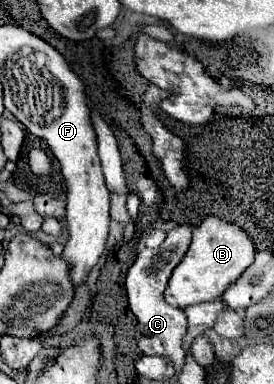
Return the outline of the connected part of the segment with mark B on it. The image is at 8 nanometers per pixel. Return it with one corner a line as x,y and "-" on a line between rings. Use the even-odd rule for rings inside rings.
205,217
201,225
193,227
193,241
183,255
181,263
173,269
173,275
165,289
165,299
169,305
185,309
195,303
215,301
223,295
227,285
235,283
241,273
253,263
255,249
251,239
233,223
219,217

